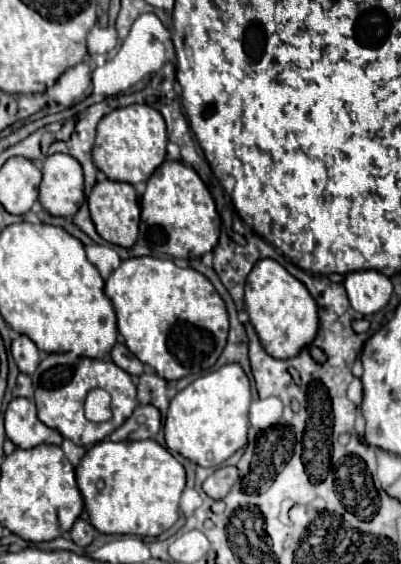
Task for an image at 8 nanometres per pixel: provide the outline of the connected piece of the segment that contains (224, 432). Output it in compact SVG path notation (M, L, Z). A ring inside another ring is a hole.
M224 365L214 373L198 377L182 389L168 407L164 439L172 453L178 453L200 467L218 467L246 445L250 383L240 365Z

